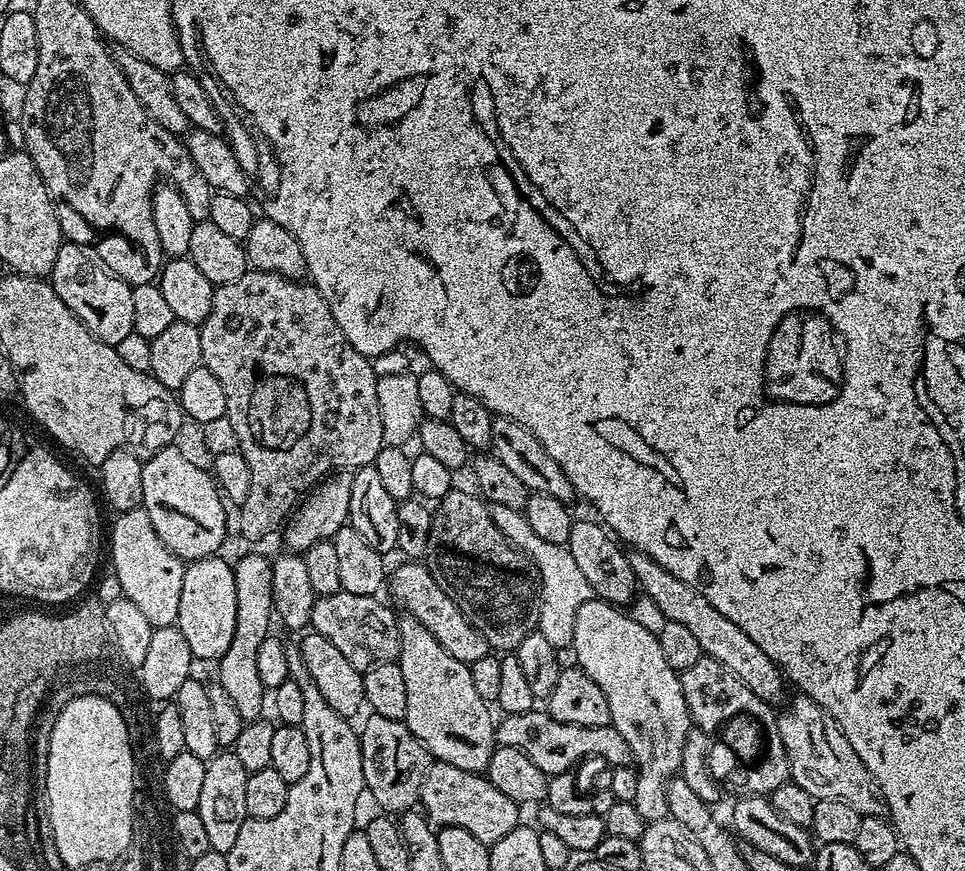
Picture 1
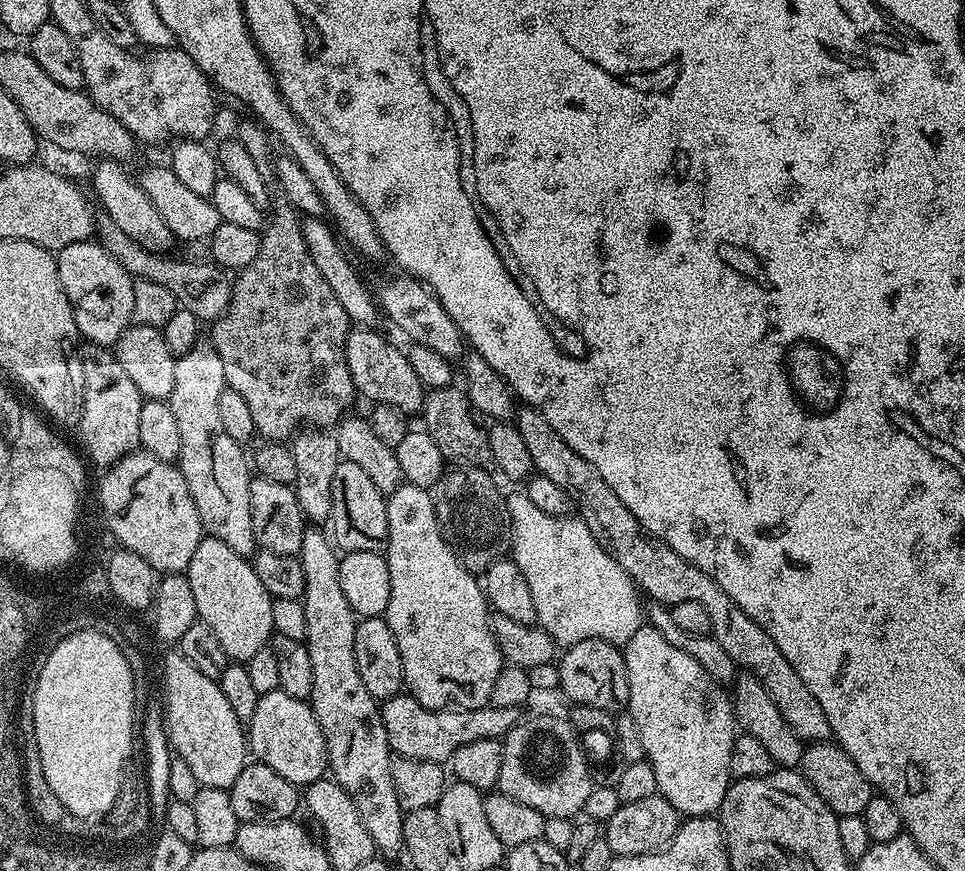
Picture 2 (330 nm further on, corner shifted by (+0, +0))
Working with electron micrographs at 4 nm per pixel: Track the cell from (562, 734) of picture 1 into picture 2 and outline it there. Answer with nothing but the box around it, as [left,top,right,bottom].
[380,694,522,765]

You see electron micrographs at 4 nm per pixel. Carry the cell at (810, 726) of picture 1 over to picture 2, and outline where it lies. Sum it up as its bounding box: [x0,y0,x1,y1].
[514,406,832,742]

